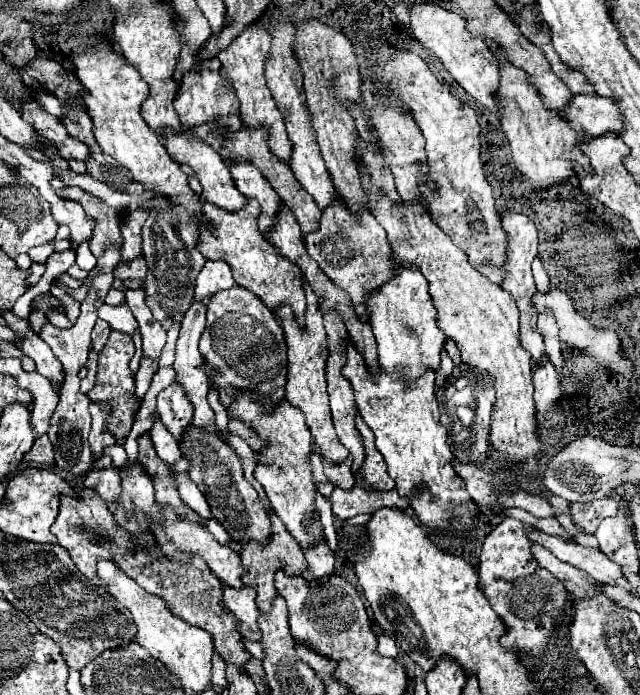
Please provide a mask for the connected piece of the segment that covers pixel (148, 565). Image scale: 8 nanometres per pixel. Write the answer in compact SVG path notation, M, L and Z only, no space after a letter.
M143 534L139 540L145 544L145 548L139 548L131 555L115 555L115 564L147 592L163 598L171 614L183 618L191 626L199 626L213 634L215 650L217 654L221 654L223 662L225 664L231 662L245 672L245 664L249 662L251 654L245 650L243 636L239 632L239 624L235 622L235 616L221 602L223 584L219 582L219 578L215 578L211 570L207 570L201 558L191 558L189 566L179 566L177 562L171 562L161 554L161 548L155 544L151 534Z

